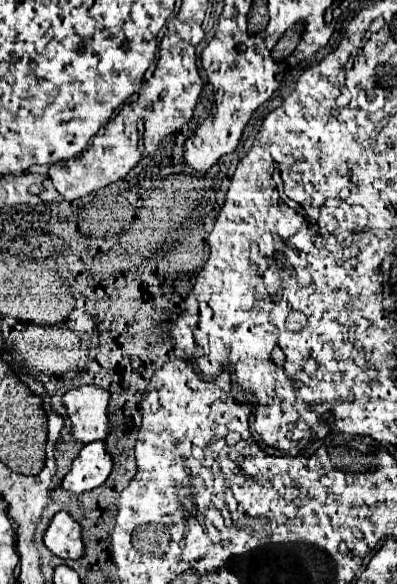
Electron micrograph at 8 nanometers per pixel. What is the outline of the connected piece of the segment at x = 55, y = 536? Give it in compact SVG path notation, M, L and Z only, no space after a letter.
M58 512L46 530L44 544L64 560L80 560L84 556L82 526L68 512Z

